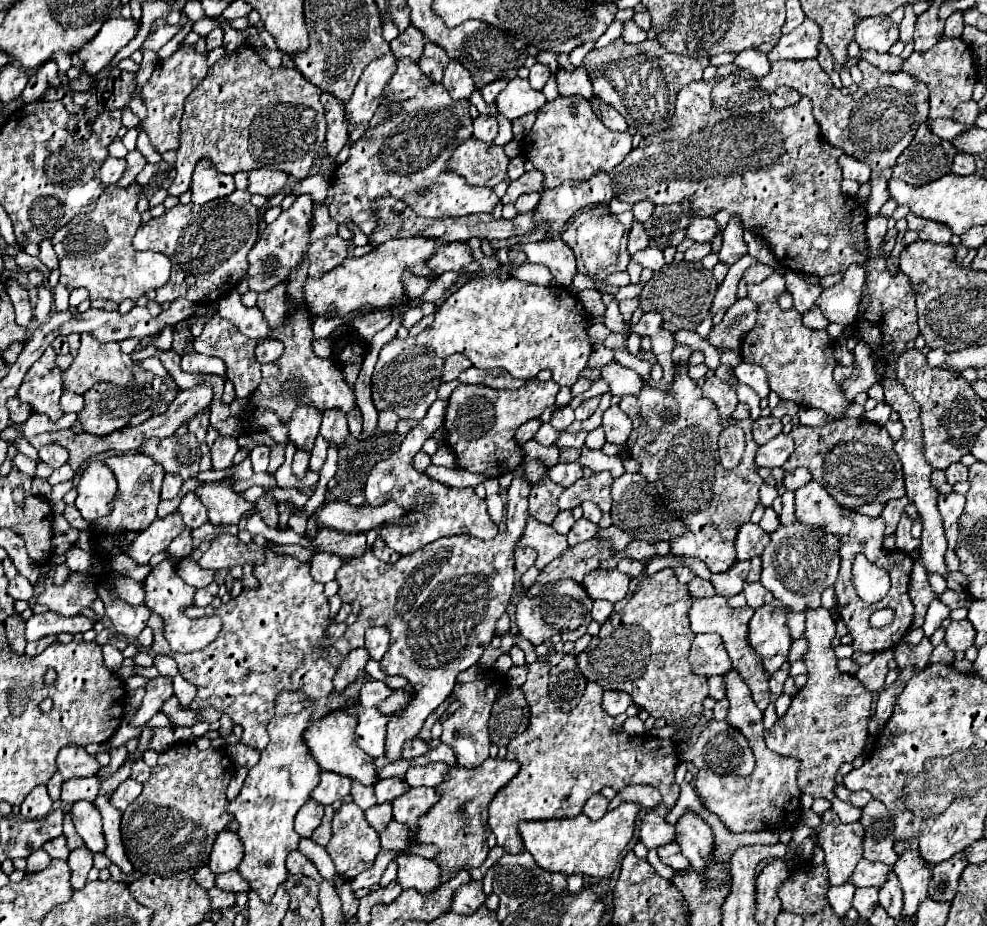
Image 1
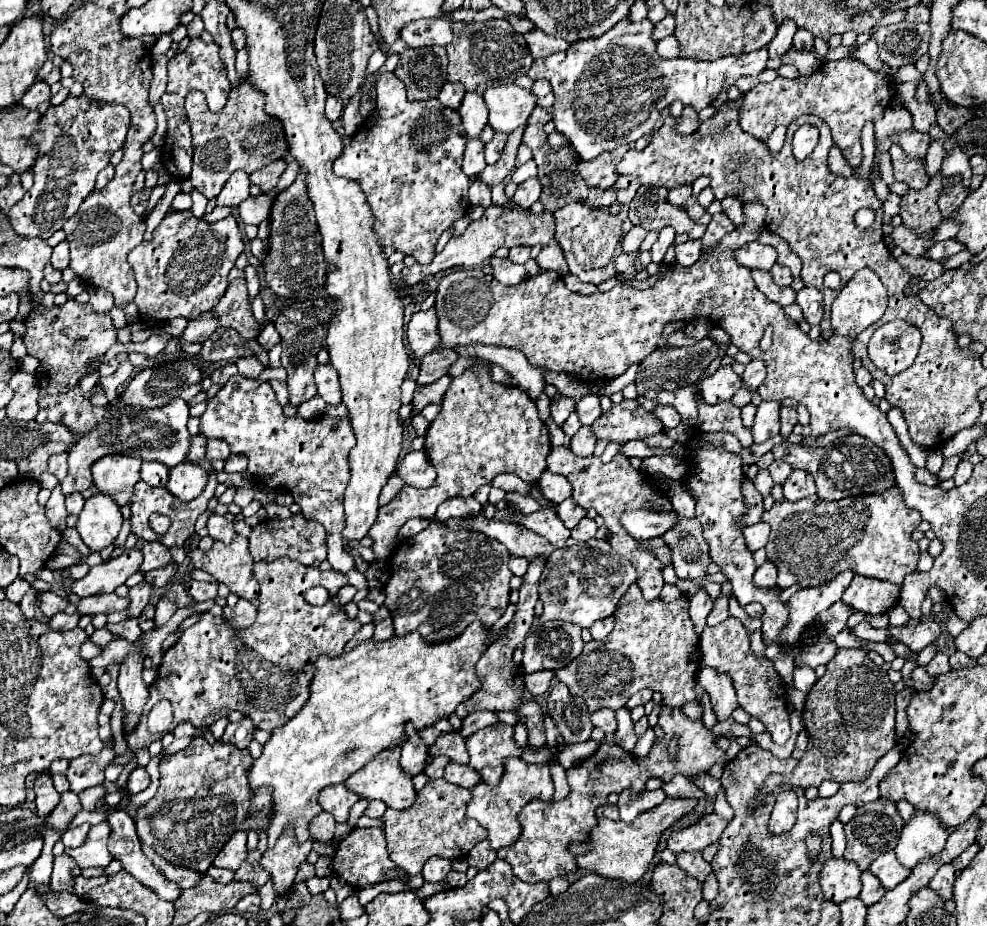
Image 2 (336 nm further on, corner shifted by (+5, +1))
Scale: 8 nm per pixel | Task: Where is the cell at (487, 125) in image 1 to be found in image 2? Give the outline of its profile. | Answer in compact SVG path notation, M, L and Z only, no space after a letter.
M470 139L466 143L466 149L464 149L464 161L462 161L462 169L468 177L480 173L482 169L486 167L486 161L484 161L484 143L480 139Z

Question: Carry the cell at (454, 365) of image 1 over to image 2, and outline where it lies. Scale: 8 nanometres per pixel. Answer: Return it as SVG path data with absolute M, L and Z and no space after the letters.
M436 349L428 355L422 357L420 363L420 375L418 375L418 385L428 385L436 379L440 379L442 375L448 373L450 365L458 359L458 355L452 349Z

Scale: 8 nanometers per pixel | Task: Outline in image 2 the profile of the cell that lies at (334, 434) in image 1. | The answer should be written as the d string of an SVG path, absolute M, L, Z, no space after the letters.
M318 365L314 371L316 377L316 387L318 395L328 403L328 405L338 405L342 403L342 393L340 393L340 383L338 383L338 373L336 369L328 365Z

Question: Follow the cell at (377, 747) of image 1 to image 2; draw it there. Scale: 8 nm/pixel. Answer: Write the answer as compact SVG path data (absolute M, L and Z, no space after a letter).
M406 725L406 733L408 733L408 739L402 743L402 759L400 759L400 765L406 773L410 775L418 775L424 771L424 767L428 765L428 761L432 759L430 755L430 747L422 741L422 737Z

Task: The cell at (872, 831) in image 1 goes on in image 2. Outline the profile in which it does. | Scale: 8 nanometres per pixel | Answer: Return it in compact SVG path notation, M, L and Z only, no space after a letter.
M876 799L872 803L866 803L862 807L856 807L856 815L844 825L846 833L846 853L844 859L858 865L860 871L868 869L868 865L886 851L892 851L900 839L900 831L904 827L904 821L896 809L896 803L890 799Z

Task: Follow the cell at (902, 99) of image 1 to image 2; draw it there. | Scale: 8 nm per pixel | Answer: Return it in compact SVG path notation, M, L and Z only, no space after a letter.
M854 59L830 61L830 63L820 65L820 69L816 73L812 73L810 77L800 77L796 81L786 79L786 77L776 77L772 83L760 83L752 91L748 91L744 95L744 103L740 105L740 129L744 129L744 133L750 133L760 141L766 141L766 133L772 133L778 125L788 127L790 121L798 119L802 115L816 115L824 123L828 123L828 127L832 131L832 139L842 149L846 161L852 167L858 167L862 161L860 131L868 119L876 121L884 115L884 109L890 105L892 97L894 97L894 91L890 87L890 83L882 75L872 73L872 69L868 69L862 61L854 61Z

